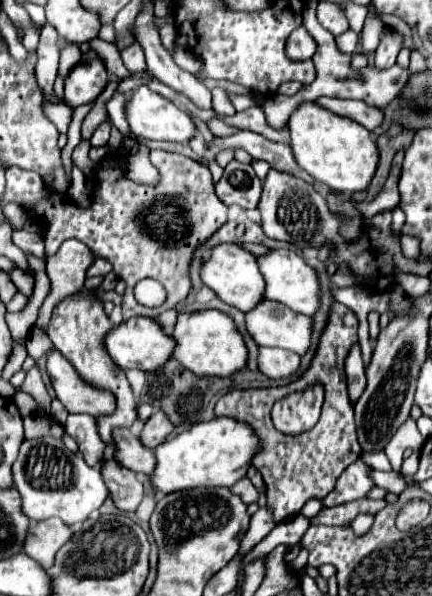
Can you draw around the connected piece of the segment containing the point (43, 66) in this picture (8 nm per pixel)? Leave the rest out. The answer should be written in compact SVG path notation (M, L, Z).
M43 26L41 30L41 38L39 38L39 46L37 46L37 54L39 54L39 62L37 62L37 80L39 86L45 94L47 102L61 102L55 92L53 92L53 82L57 76L57 64L59 64L59 46L57 46L57 32L53 30L53 26Z

